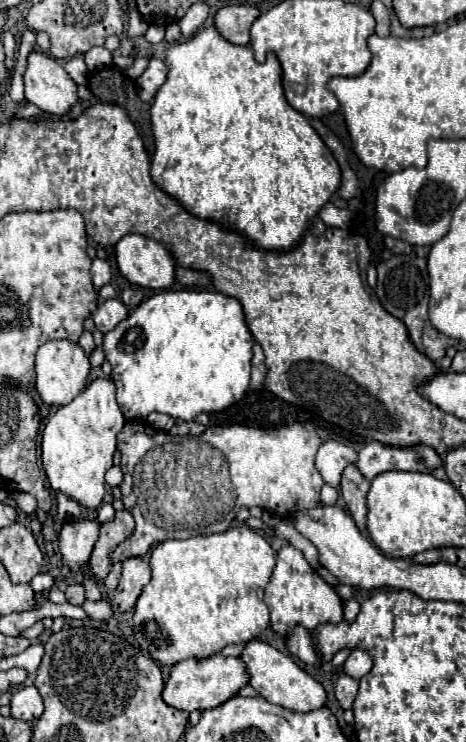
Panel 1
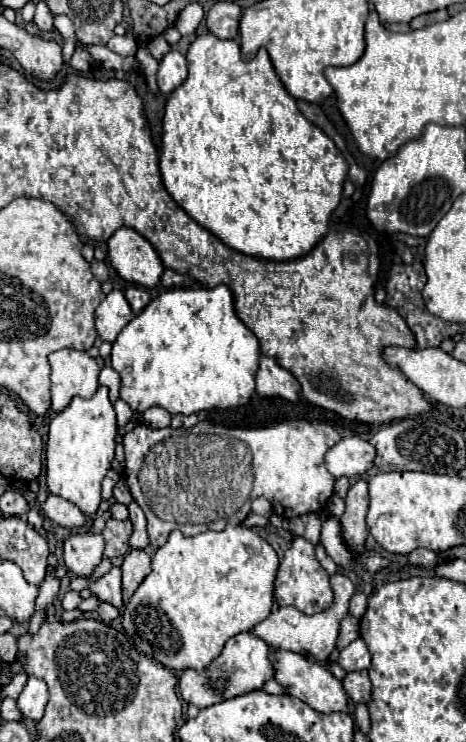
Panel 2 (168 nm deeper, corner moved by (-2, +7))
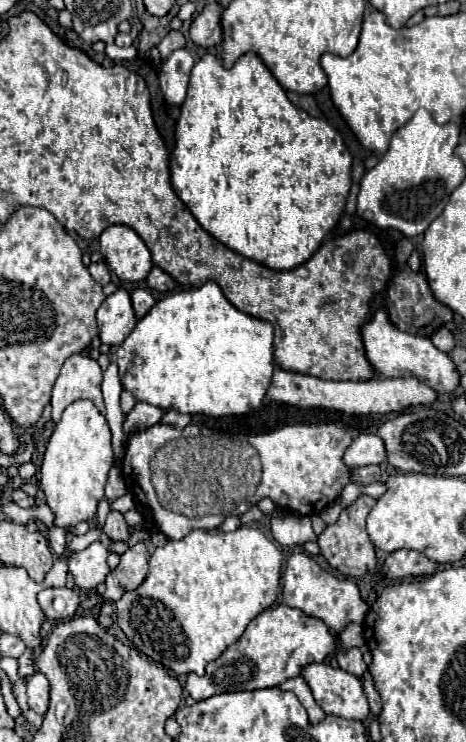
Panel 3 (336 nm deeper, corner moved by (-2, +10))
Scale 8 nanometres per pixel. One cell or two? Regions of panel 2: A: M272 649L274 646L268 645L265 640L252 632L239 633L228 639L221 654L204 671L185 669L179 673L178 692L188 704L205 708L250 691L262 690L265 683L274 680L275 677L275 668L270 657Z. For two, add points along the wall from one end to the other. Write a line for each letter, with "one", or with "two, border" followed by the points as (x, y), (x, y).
A: one

